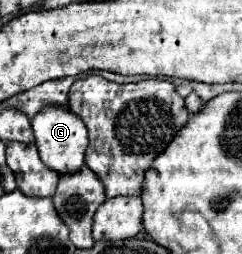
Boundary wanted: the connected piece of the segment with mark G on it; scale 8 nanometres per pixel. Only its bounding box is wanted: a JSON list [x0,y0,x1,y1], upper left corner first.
[31,106,89,174]

